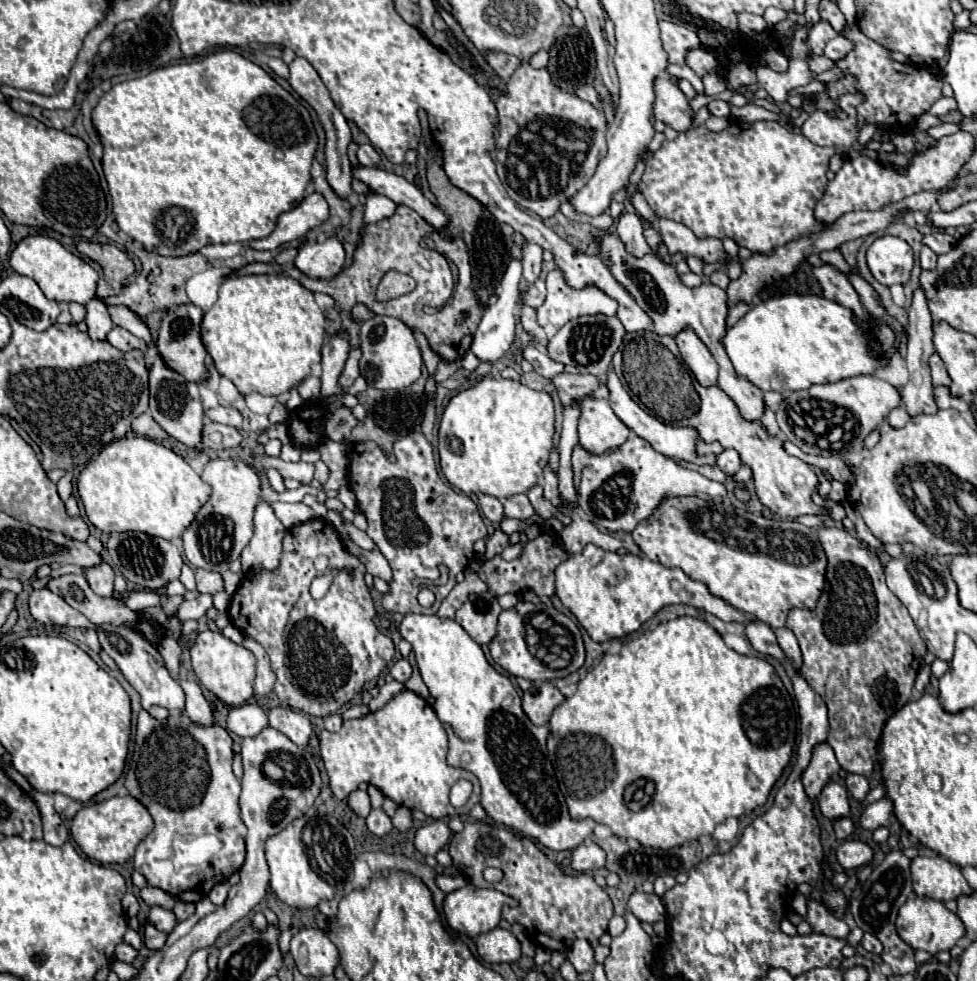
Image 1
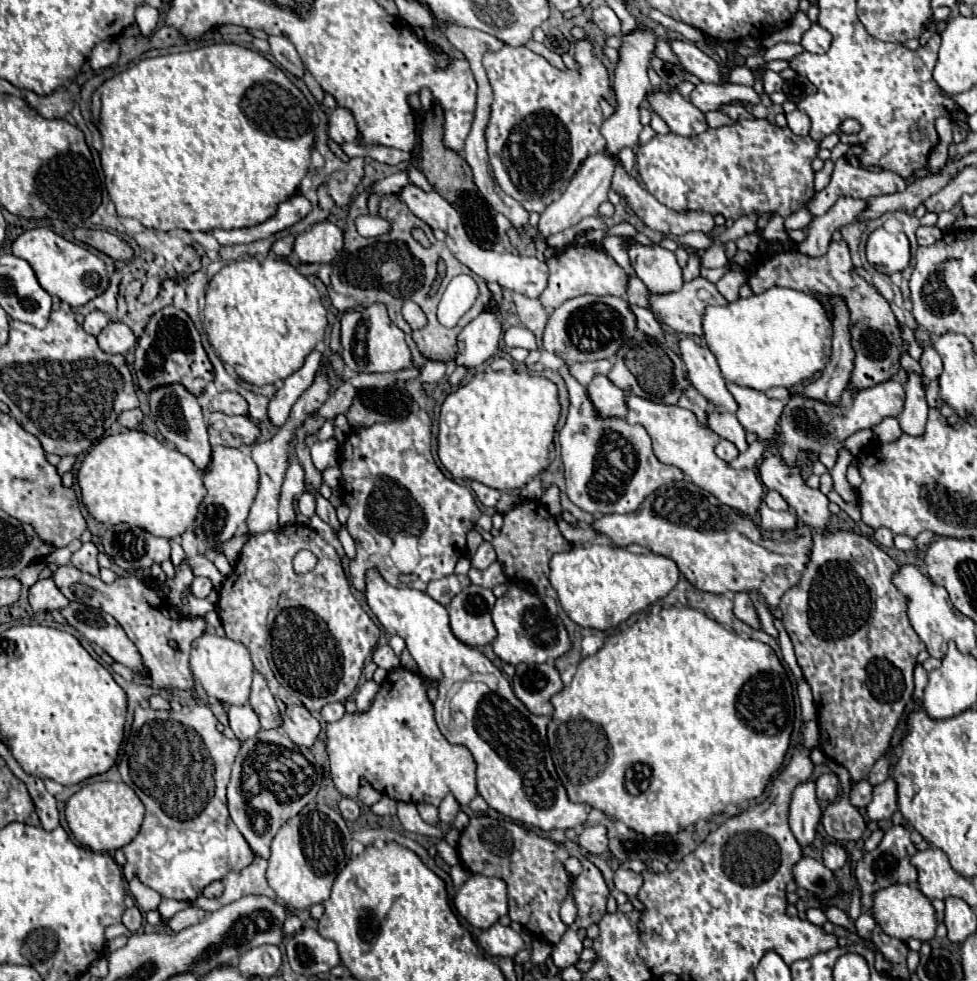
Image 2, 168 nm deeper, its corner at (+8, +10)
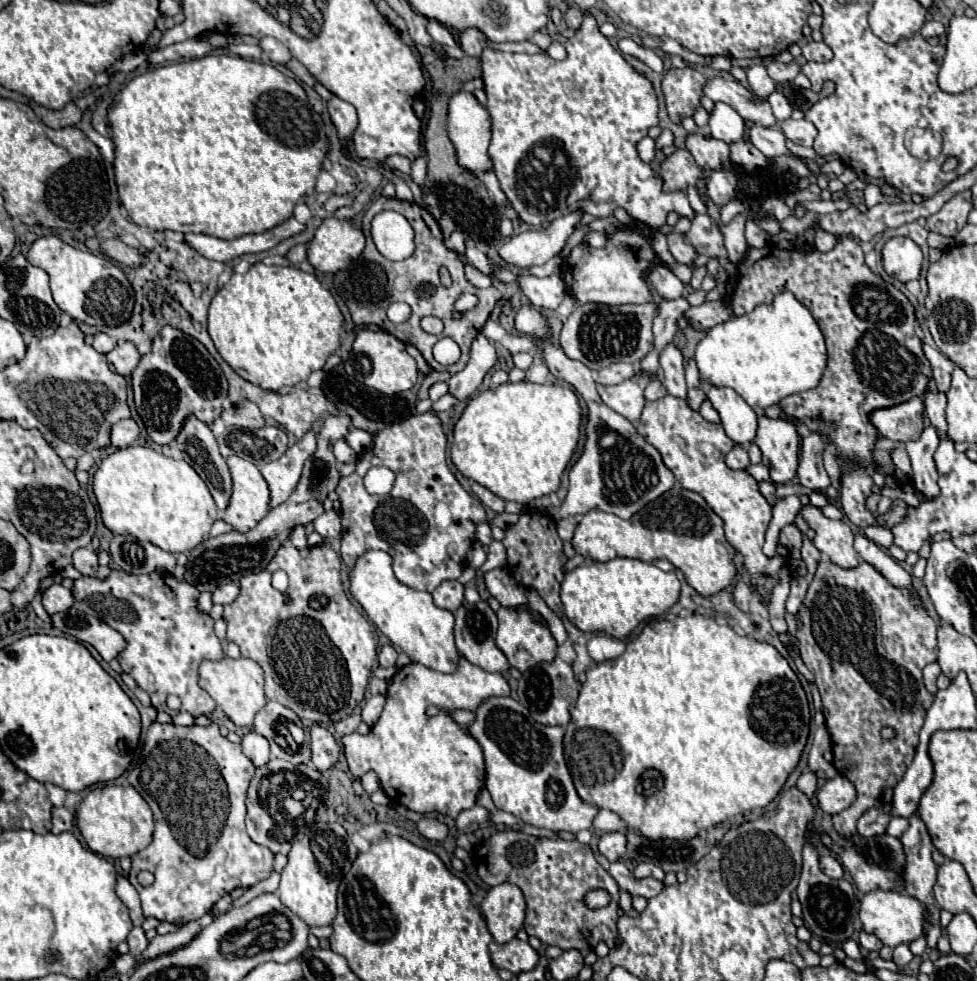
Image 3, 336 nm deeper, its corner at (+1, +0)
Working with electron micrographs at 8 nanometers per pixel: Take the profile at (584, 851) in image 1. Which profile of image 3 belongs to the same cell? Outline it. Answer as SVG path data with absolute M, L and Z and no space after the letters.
M610 832L610 834L602 834L600 842L598 842L598 850L600 854L606 856L608 862L620 860L626 852L626 836L622 832Z

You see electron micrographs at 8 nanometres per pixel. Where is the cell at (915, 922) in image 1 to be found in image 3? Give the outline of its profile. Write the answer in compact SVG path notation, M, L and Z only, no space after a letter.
M872 890L862 896L858 916L862 922L862 930L878 936L880 942L890 948L896 948L898 944L910 944L918 936L924 936L924 906L908 894Z

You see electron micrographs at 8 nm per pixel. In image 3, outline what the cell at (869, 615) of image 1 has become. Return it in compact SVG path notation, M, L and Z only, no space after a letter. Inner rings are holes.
M820 562L814 574L814 580L808 586L806 598L798 612L798 640L800 656L808 670L816 676L816 686L824 704L824 718L828 732L832 736L834 768L850 778L856 786L856 802L840 814L832 816L836 832L844 838L856 834L856 820L876 804L882 802L882 792L894 788L908 764L914 758L914 748L918 746L918 732L924 724L926 710L930 708L934 696L924 688L922 668L936 660L936 624L920 608L918 600L912 598L906 590L894 588L888 580L870 564L860 562L858 568L844 570L832 562ZM882 728L894 728L894 738L882 738Z

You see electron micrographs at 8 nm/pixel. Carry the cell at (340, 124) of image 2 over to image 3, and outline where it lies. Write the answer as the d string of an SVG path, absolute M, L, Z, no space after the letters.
M332 94L332 98L328 100L328 112L330 112L334 126L338 128L340 140L344 142L356 130L356 124L358 124L356 110L352 108L352 104L348 104L348 102L340 100L336 94Z

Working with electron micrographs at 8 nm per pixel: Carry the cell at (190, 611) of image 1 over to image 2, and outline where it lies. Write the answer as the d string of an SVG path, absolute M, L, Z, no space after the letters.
M195 578L191 584L191 594L195 598L207 598L211 590L213 590L213 586L211 586L209 578Z

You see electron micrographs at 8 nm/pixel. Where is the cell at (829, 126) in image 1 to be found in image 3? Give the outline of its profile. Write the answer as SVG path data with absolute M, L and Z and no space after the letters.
M788 118L782 122L782 132L786 134L788 140L800 144L800 146L812 146L818 130L812 122L808 120L794 120L794 118Z

